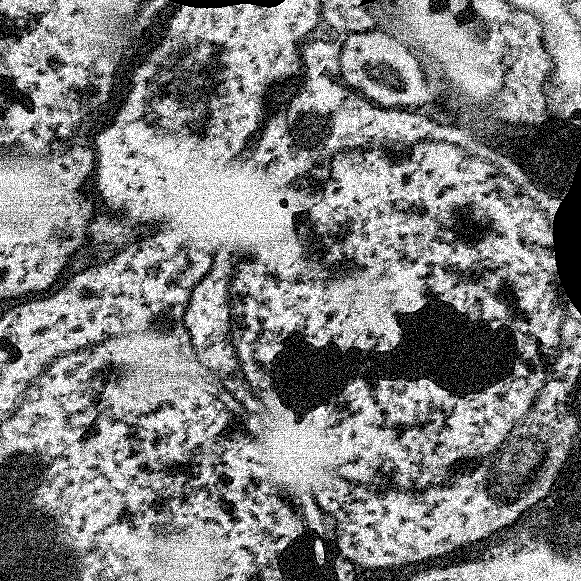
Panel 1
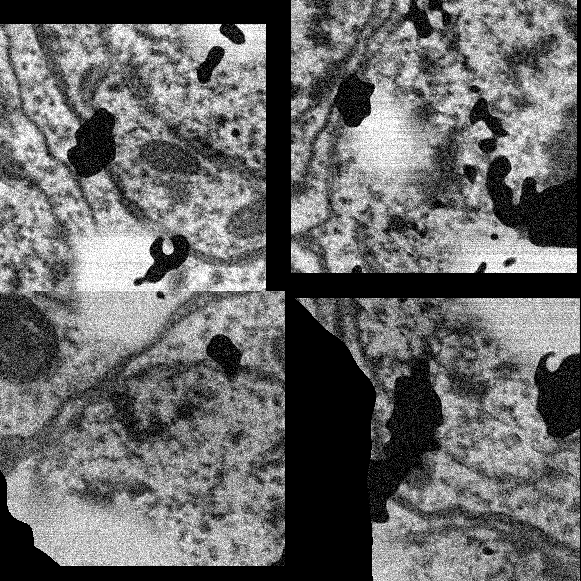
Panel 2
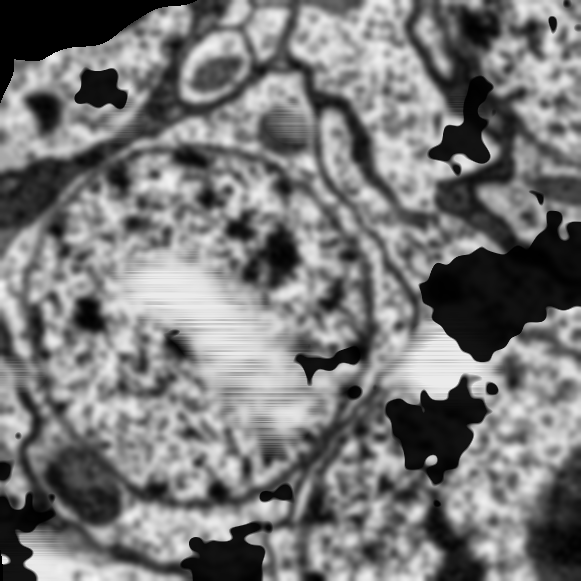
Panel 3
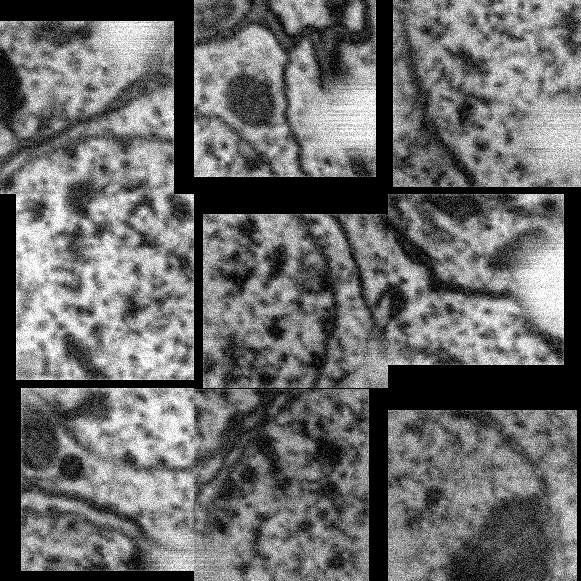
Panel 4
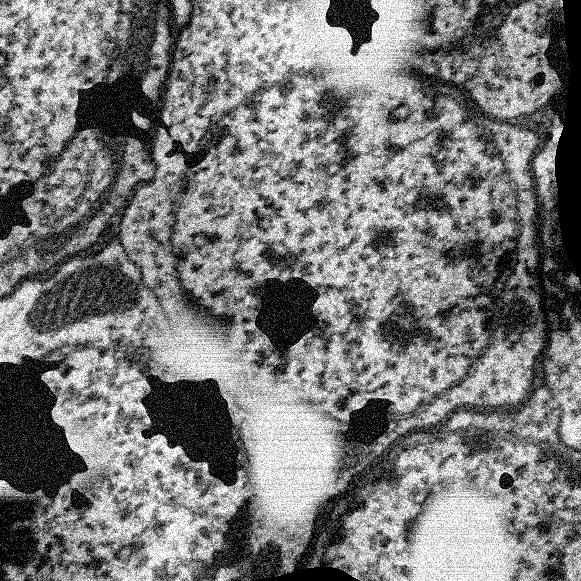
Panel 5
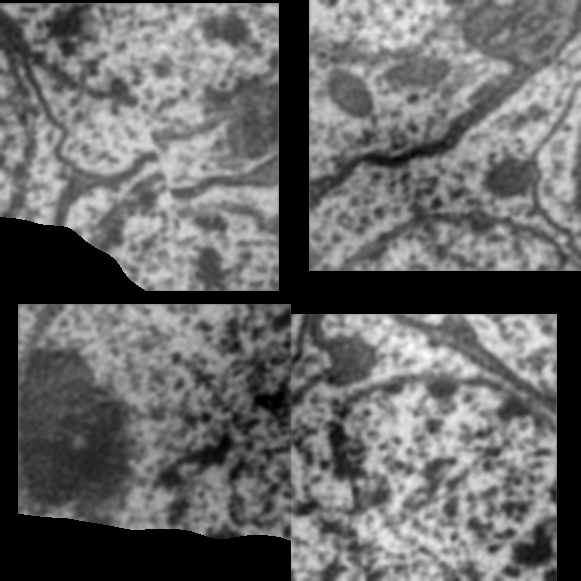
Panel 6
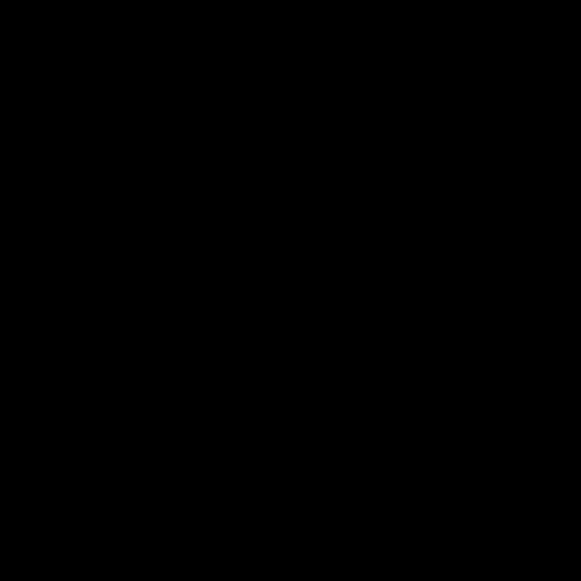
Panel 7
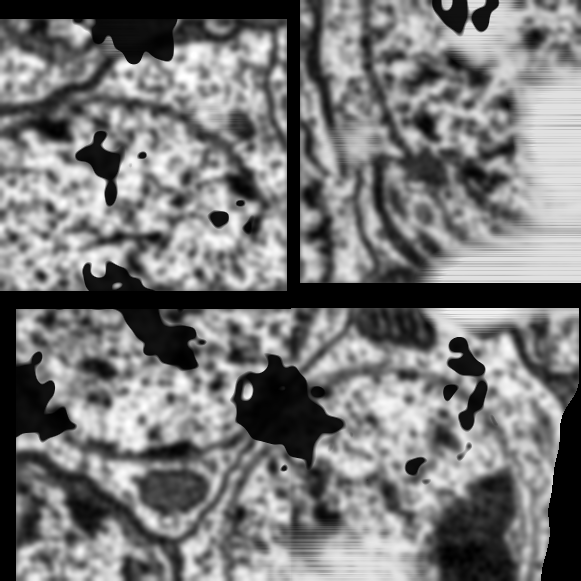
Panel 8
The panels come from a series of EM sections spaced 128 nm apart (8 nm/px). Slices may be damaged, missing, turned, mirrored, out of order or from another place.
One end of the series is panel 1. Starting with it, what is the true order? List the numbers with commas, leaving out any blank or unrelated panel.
1, 3, 6, 4, 2, 8, 5

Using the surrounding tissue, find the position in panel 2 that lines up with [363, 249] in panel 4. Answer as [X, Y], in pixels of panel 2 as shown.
[88, 191]

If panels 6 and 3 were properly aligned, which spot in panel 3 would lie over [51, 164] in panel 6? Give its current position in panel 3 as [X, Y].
[280, 575]

